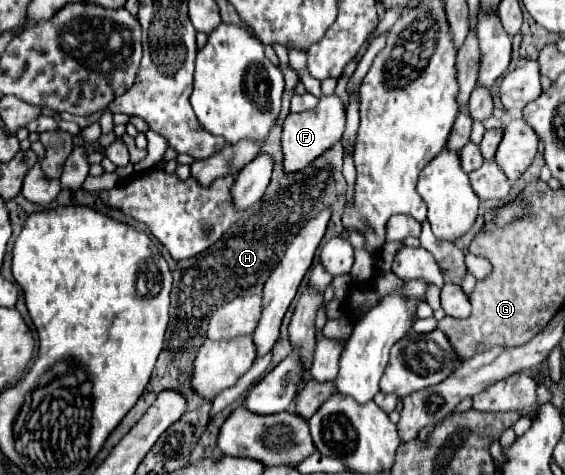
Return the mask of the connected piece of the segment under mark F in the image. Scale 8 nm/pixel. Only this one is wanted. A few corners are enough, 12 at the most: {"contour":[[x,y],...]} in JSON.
{"contour":[[336,94],[284,120],[284,172],[302,172],[344,132]]}

